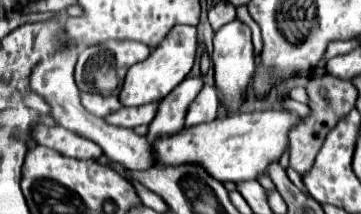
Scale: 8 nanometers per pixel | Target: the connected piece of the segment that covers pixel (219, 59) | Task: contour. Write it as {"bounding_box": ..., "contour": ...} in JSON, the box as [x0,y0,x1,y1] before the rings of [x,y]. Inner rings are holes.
{"bounding_box":[212,19,256,113],"contour":[[[234,19],[226,25],[222,25],[214,33],[214,51],[212,51],[212,63],[214,63],[214,81],[216,89],[220,91],[220,109],[226,113],[234,113],[244,103],[244,95],[248,91],[248,83],[254,75],[256,61],[254,61],[254,47],[250,39],[250,29]]]}

